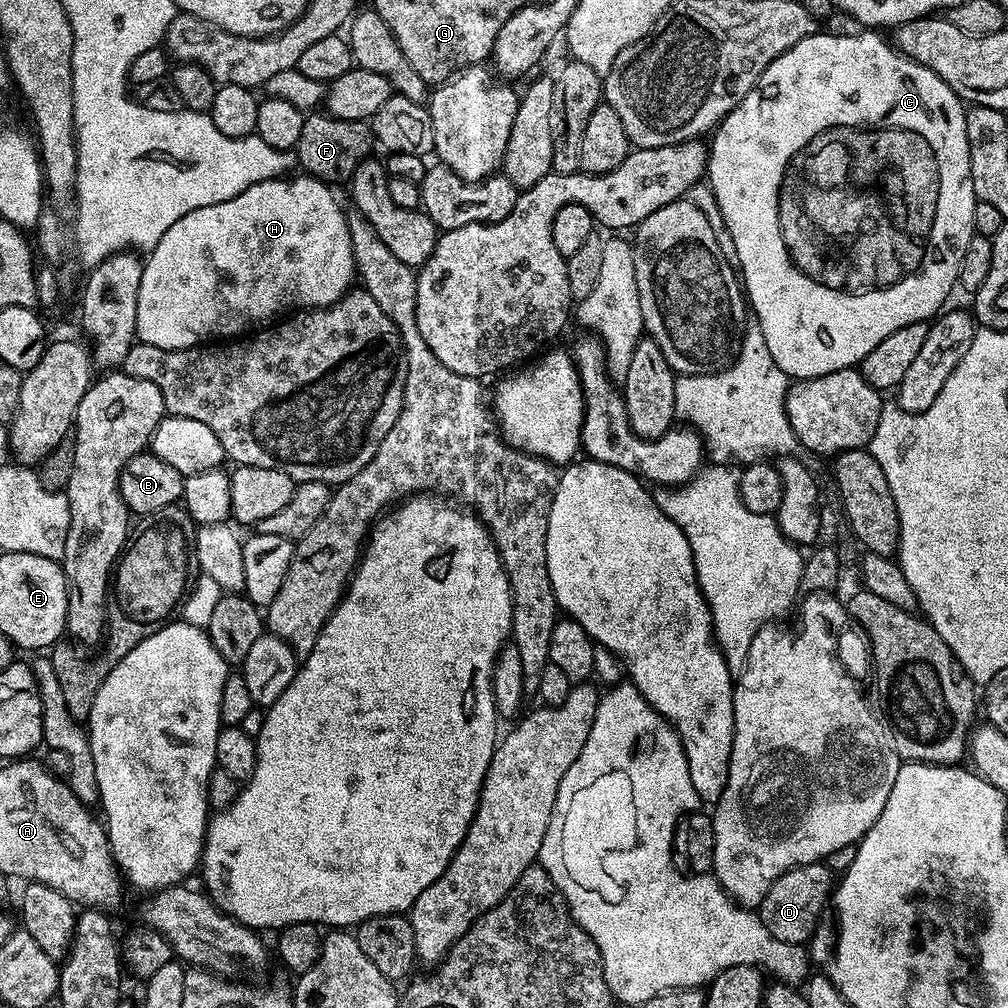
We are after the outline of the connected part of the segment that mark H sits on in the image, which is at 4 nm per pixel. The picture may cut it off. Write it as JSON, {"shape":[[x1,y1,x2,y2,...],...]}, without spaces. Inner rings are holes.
{"shape":[[307,174,299,175,258,182,246,190,242,190,242,194,238,194,232,200,218,202,214,206,202,206,198,210,178,218,178,222,174,222,174,226,170,226,170,230,166,230,166,234,162,234,158,246,154,246,152,251,147,253,141,270,141,285,138,286,136,330,139,343,162,346,166,350,194,348,203,345,205,342,219,341,221,338,239,337,249,331,247,328,251,324,261,323,260,325,263,325,265,322,276,318,271,318,271,316,278,315,283,310,284,304,286,307,293,307,292,309,296,310,329,308,331,304,348,295,353,287,352,279,355,281,358,276,356,259,352,253,352,243,348,233,348,216,346,212,340,209,339,202,332,197,333,189,325,181]]}

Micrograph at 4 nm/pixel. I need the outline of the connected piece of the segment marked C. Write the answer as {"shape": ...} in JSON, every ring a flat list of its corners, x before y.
{"shape":[[824,30,802,38,798,46,790,46,786,54,774,58,766,66,758,82,742,98,742,102,716,125,710,136,706,183,722,210,730,238,734,238,741,262,739,275,754,322,766,338,774,362,789,378,809,380,834,370,856,368,882,338,890,338,894,330,902,330,914,322,928,322,945,307,952,287,960,279,962,254,974,234,976,195,970,174,970,121,964,117,965,101,957,96,934,70,914,62,897,52,876,30,860,30,857,36,831,36]]}

